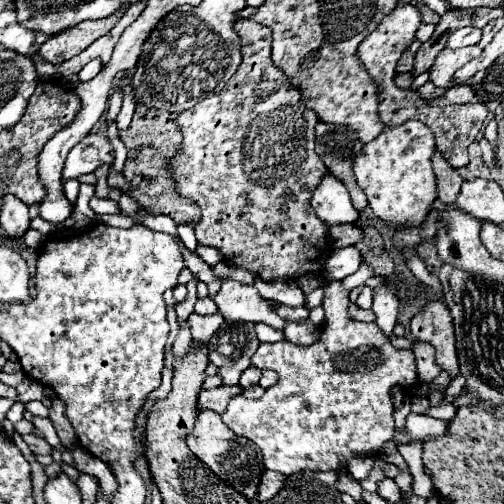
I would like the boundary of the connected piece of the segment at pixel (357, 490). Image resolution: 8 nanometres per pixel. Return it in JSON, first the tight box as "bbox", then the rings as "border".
{"bbox":[338,468,362,502],"border":[[[342,468],[342,472],[338,474],[338,490],[350,494],[356,502],[362,500],[362,486],[346,468]]]}

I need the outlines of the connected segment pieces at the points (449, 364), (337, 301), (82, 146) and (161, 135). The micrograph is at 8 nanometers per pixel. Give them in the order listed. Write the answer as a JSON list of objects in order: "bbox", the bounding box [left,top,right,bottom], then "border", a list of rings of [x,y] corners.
[{"bbox":[410,302,460,378],"border":[[[428,302],[426,308],[416,318],[412,318],[410,330],[418,340],[434,346],[436,364],[440,370],[448,372],[450,378],[460,374],[452,316],[444,302]]]},{"bbox":[222,280,418,476],"border":[[[330,280],[324,286],[322,306],[326,310],[326,324],[322,338],[312,346],[298,346],[288,340],[276,344],[260,344],[252,356],[252,364],[260,370],[274,370],[278,374],[276,386],[268,388],[260,400],[236,396],[230,400],[222,420],[238,436],[250,438],[264,454],[264,466],[290,476],[300,470],[334,470],[346,466],[348,458],[356,454],[372,456],[384,442],[394,436],[394,406],[390,398],[392,386],[412,388],[418,380],[416,358],[412,350],[396,350],[376,324],[356,322],[348,314],[348,290],[342,282]]]},{"bbox":[64,134,114,182],"border":[[[88,134],[68,154],[64,166],[64,182],[94,172],[102,164],[112,164],[112,160],[114,160],[114,150],[110,140],[100,134]]]},{"bbox":[118,104,200,224],"border":[[[144,104],[136,106],[134,118],[126,130],[118,130],[118,138],[128,148],[128,158],[124,162],[122,174],[130,182],[130,190],[122,194],[132,196],[140,208],[150,214],[170,216],[176,224],[192,224],[200,218],[200,206],[188,198],[176,198],[176,186],[172,184],[172,176],[168,176],[168,160],[180,152],[180,128],[176,124],[176,114],[160,112],[152,108],[144,108]]]}]

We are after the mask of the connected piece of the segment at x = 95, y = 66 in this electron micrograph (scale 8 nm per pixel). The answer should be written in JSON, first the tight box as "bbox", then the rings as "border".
{"bbox":[80,58,102,82],"border":[[[96,58],[96,60],[90,60],[82,70],[80,70],[80,82],[88,82],[88,80],[92,80],[98,72],[102,70],[102,60],[100,58]]]}

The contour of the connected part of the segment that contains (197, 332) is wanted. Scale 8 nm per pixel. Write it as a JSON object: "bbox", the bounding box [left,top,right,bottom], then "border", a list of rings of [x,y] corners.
{"bbox":[188,312,224,344],"border":[[[196,312],[190,314],[188,322],[190,322],[190,330],[192,330],[192,338],[198,344],[206,344],[208,338],[214,335],[214,332],[224,323],[224,318],[218,314],[210,314],[210,316],[200,316]]]}

